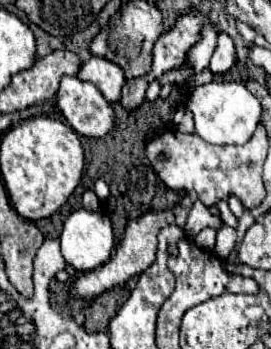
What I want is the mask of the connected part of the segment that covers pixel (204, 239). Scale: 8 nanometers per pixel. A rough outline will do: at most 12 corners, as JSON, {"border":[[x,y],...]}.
{"border":[[202,229],[194,243],[202,249],[214,251],[216,231]]}

